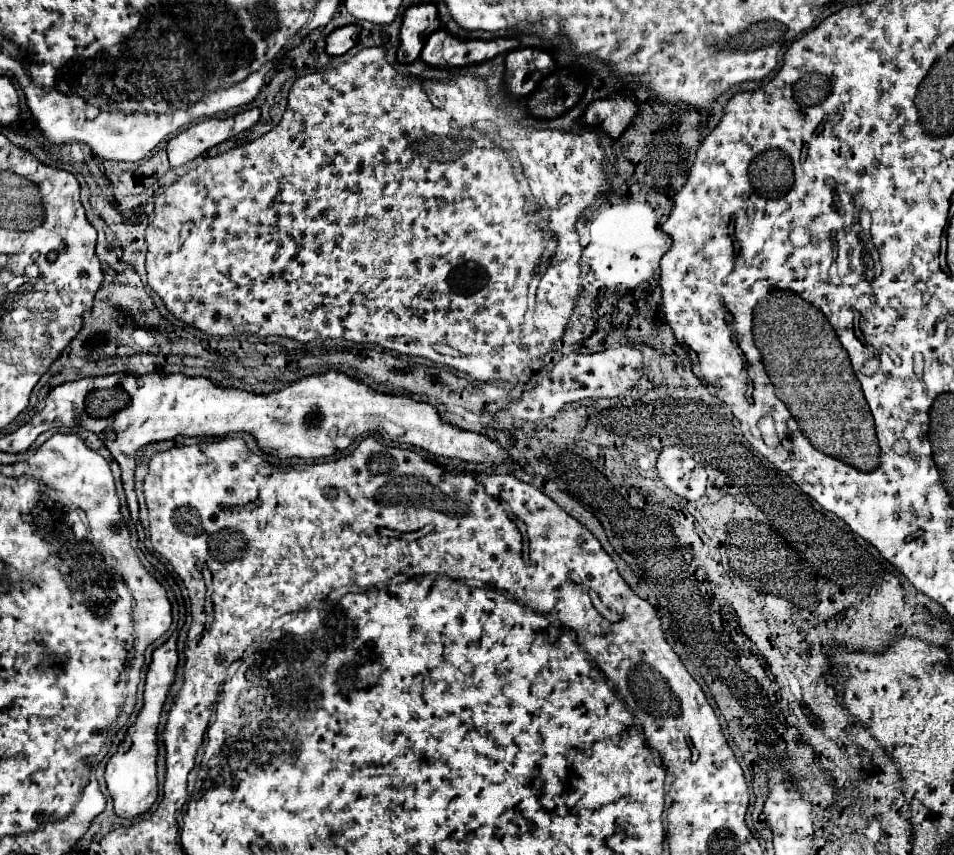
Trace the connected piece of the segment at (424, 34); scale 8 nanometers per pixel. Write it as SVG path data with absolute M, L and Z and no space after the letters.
M416 4L404 12L402 28L400 28L400 46L398 46L398 62L410 64L418 60L420 50L426 38L440 28L438 12L434 4Z

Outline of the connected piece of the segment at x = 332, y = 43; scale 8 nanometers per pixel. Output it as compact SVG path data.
M356 24L342 26L326 38L326 52L330 56L342 56L358 42L358 36L360 36L360 26Z

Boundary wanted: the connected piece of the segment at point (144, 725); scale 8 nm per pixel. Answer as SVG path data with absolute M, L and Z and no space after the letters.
M148 698L142 706L142 710L136 716L136 722L128 728L124 740L120 742L116 754L108 760L106 764L106 784L108 792L114 800L114 812L120 818L134 818L138 814L144 814L150 810L150 806L158 798L158 780L156 780L156 756L158 756L158 746L156 746L156 730L160 722L162 706L160 702L154 702Z

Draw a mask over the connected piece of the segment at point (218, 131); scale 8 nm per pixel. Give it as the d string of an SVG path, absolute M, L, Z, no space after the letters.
M252 108L252 110L240 112L232 118L224 118L224 120L210 118L210 120L192 124L190 128L182 130L180 134L176 134L174 138L168 140L166 152L168 152L170 166L178 168L178 166L186 164L188 160L198 158L208 148L252 128L258 120L260 120L260 110Z

